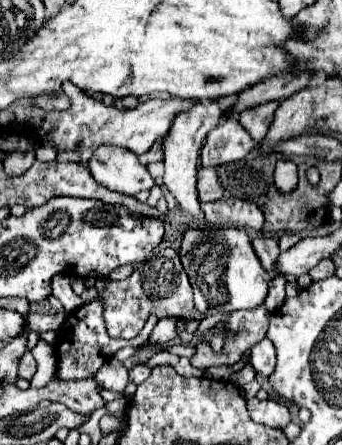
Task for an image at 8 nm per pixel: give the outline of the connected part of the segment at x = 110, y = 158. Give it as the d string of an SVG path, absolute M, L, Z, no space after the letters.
M103 145L89 159L89 171L97 183L111 191L121 191L125 195L135 195L139 191L149 191L155 181L129 149Z

